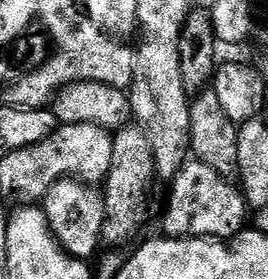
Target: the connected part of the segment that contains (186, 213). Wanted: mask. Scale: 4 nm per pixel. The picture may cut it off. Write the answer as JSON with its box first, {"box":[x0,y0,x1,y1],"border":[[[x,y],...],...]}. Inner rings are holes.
{"box":[161,160,248,239],"border":[[[190,160],[173,177],[170,206],[161,221],[161,229],[174,228],[171,239],[181,239],[192,235],[202,238],[202,228],[206,228],[206,238],[230,239],[245,227],[244,220],[248,205],[241,191],[230,184],[225,177],[199,160]]]}

